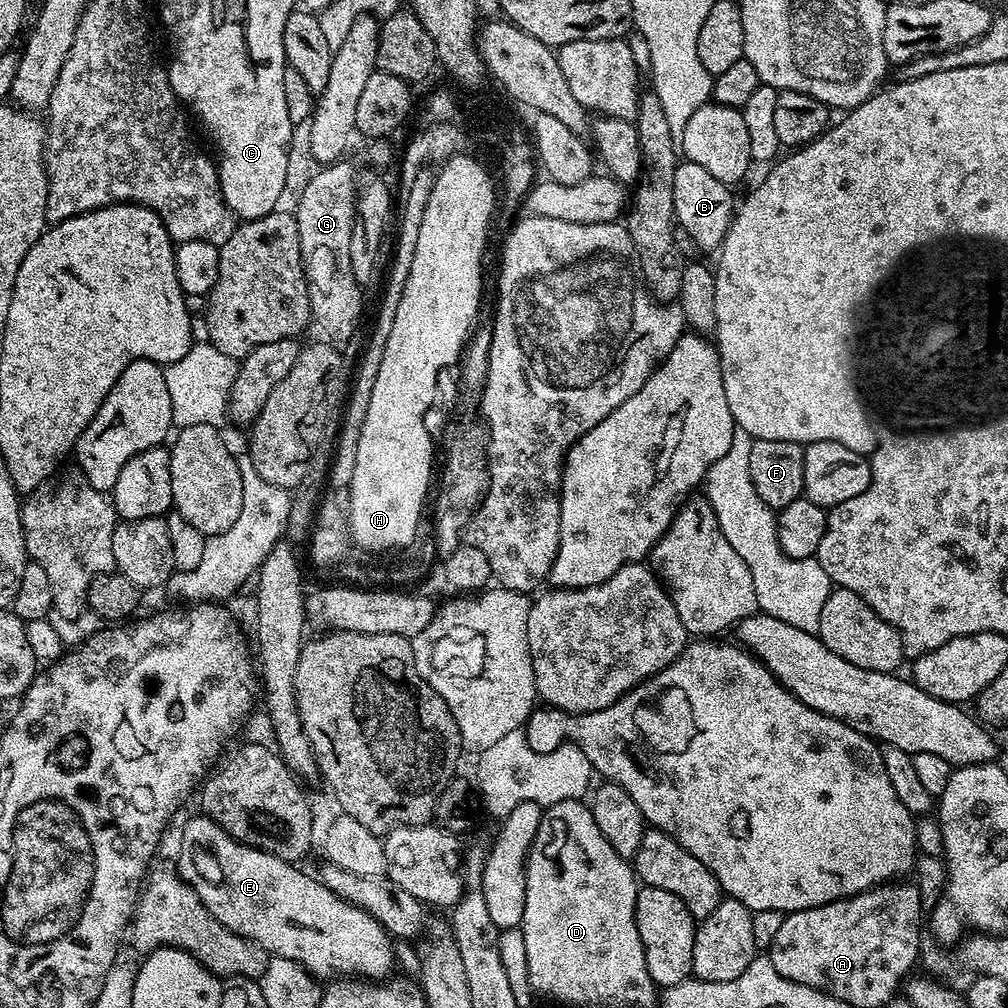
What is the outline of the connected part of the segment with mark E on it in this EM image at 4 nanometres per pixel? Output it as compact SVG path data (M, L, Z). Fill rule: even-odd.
M196 814L193 820L188 820L184 824L184 833L180 836L180 860L178 859L178 871L181 880L185 880L194 890L194 894L198 894L198 898L206 906L206 910L210 910L210 914L214 914L214 918L218 918L218 922L222 922L222 926L226 926L234 934L244 936L247 940L258 942L258 946L262 946L272 956L281 956L282 958L292 959L298 963L320 982L331 982L337 978L384 978L389 975L388 972L392 968L392 944L387 932L383 926L371 916L370 913L356 908L352 904L347 904L342 898L338 898L330 890L326 890L326 886L320 883L315 875L307 876L295 863L278 858L269 852L263 852L257 848L249 848L246 844L241 844L230 834L226 834L224 830L219 828L208 816Z

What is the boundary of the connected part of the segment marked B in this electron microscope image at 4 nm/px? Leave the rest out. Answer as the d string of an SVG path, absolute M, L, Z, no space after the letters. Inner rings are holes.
M684 160L677 163L673 178L673 210L677 225L684 227L684 232L700 248L719 249L724 243L724 236L732 224L734 215L733 189L718 182L714 174L709 174L703 166Z

